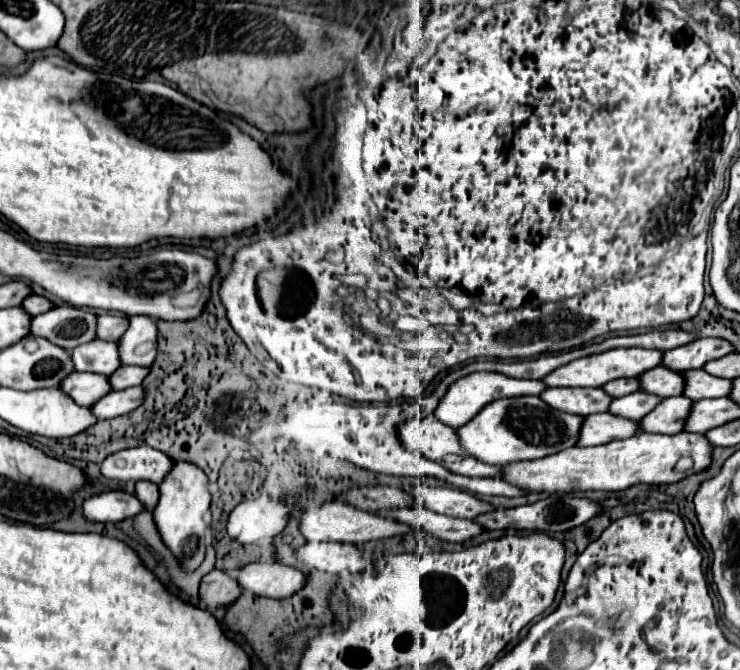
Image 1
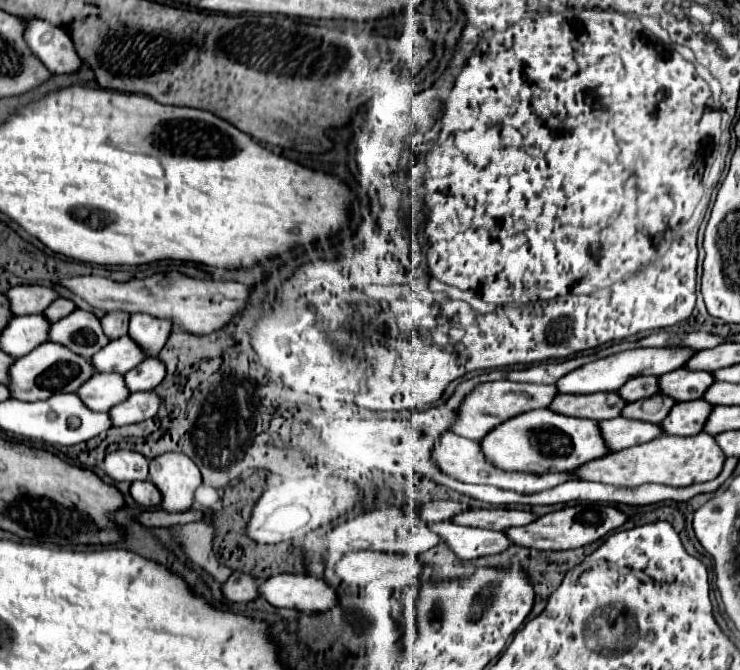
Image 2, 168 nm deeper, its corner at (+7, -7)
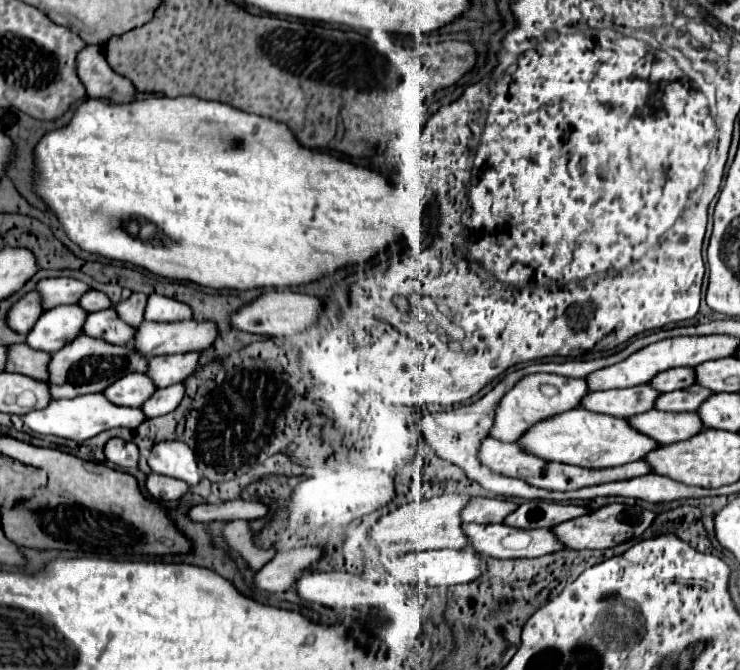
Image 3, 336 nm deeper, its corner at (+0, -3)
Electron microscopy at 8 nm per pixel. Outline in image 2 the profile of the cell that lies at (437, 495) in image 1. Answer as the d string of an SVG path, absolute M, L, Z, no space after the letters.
M470 508L464 514L454 516L454 524L462 526L476 526L488 530L504 530L508 526L524 526L532 522L534 516L526 510L512 510L512 508Z

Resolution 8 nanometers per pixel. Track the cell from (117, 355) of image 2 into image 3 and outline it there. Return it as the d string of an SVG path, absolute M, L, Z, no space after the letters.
M143 322L135 336L135 350L147 358L209 348L217 338L215 322Z

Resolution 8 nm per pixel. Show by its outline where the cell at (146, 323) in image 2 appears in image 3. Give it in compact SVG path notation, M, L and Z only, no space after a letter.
M161 294L149 296L147 308L145 308L145 320L173 322L173 320L189 320L189 318L193 318L193 310L187 304Z

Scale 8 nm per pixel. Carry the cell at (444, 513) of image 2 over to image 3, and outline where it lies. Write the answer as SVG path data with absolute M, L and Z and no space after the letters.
M473 498L461 516L463 516L463 522L495 524L495 522L503 522L513 510L517 510L517 504L511 500Z

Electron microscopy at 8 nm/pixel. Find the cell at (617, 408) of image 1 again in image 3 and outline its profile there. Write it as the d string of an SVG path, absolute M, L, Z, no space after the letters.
M693 384L683 390L673 390L667 394L661 394L657 398L655 408L665 412L693 412L697 410L709 396L713 396L713 390L705 390L699 384Z

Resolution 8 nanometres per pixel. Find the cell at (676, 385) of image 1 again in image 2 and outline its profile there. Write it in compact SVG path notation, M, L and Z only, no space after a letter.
M674 370L670 374L658 376L658 386L662 394L670 394L676 402L702 398L706 388L714 382L710 372L692 372L692 370Z

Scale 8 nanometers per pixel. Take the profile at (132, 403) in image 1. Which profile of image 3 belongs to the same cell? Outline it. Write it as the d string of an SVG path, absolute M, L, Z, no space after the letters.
M173 384L167 388L159 388L143 406L141 410L147 414L147 418L155 418L155 416L165 416L169 412L173 412L179 404L181 398L185 396L185 384Z

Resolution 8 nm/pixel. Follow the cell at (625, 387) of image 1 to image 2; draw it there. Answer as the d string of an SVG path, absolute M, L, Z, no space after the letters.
M654 376L632 378L630 382L626 382L626 386L622 386L622 390L618 390L618 394L622 394L622 398L626 398L626 402L650 398L650 396L658 394L658 378L654 378Z

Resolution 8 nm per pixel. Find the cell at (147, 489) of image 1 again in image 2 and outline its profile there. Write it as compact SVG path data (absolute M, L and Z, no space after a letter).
M144 480L144 482L134 482L134 484L130 486L130 494L132 494L132 498L134 498L140 506L144 506L144 508L156 508L156 506L160 504L160 500L162 500L158 488L156 488L152 482L148 482L148 480Z

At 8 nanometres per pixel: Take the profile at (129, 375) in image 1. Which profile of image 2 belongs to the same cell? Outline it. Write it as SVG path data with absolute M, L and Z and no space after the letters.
M146 358L144 362L140 362L130 372L124 374L126 388L130 392L152 390L158 386L158 382L164 380L164 374L166 374L166 368L158 358Z

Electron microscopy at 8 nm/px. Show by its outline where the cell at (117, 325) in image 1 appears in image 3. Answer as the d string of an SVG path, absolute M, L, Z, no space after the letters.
M133 292L127 300L121 300L115 310L117 314L131 326L139 326L143 322L143 312L145 312L147 296L143 292Z

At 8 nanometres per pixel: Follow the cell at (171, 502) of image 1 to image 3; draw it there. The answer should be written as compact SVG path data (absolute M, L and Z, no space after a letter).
M177 440L157 442L151 448L147 464L153 472L179 478L189 486L195 486L201 480L195 454L189 446L185 446L185 442L177 442Z

